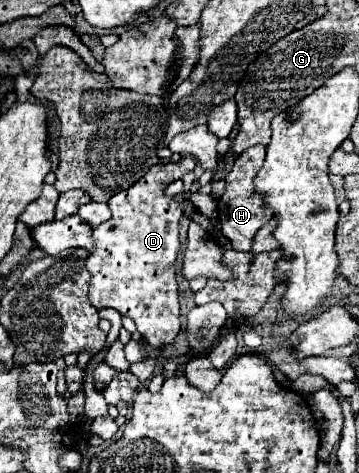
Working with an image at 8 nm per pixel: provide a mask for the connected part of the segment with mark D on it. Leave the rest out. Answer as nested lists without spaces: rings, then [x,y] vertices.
[[[194,158],[152,166],[134,186],[108,200],[112,218],[92,228],[94,250],[86,260],[86,268],[92,274],[90,302],[96,308],[116,308],[120,314],[130,316],[152,348],[170,344],[182,326],[174,268],[180,250],[178,220],[182,208],[174,198],[164,196],[162,190],[192,168]]]

